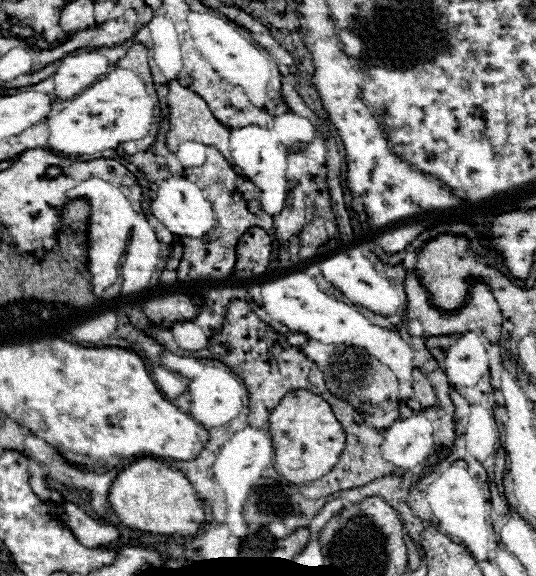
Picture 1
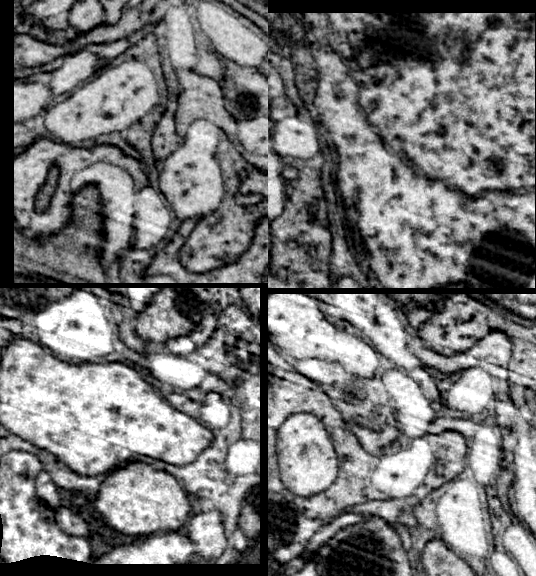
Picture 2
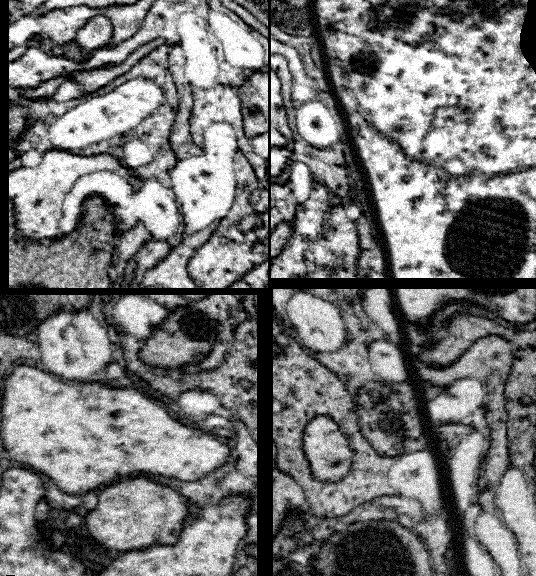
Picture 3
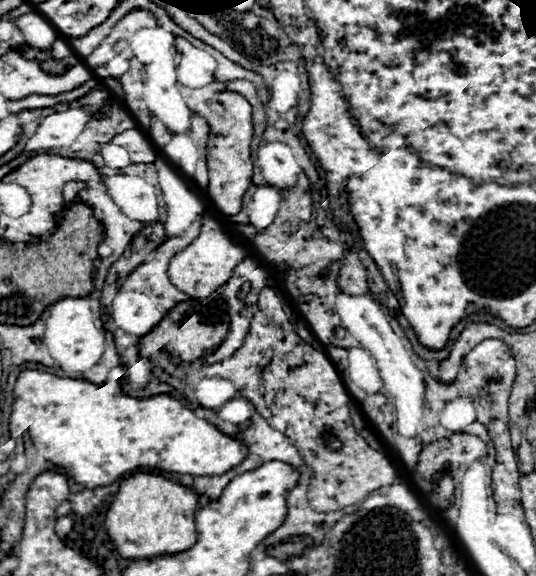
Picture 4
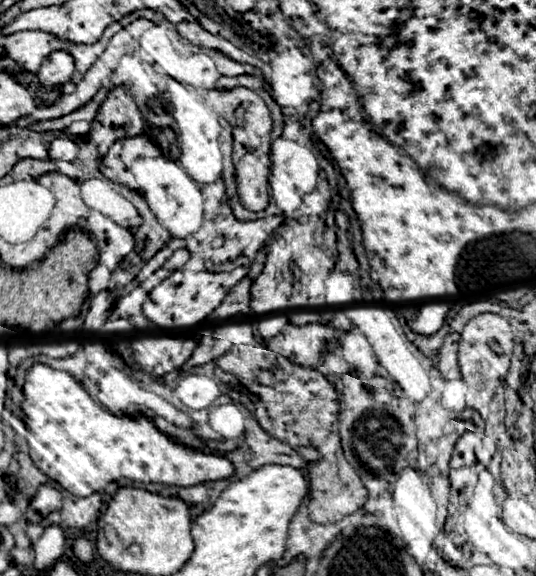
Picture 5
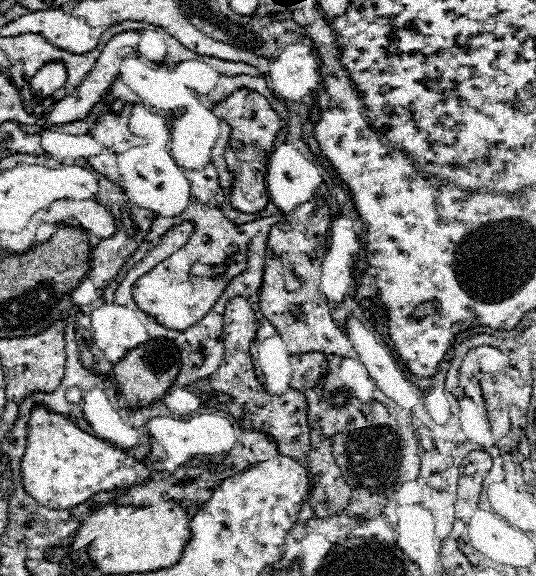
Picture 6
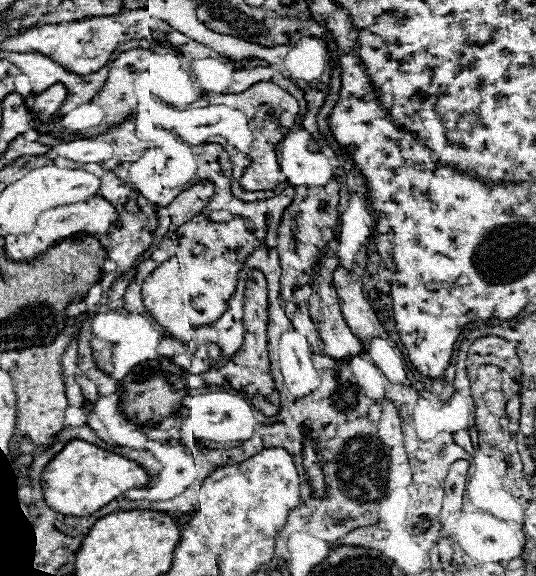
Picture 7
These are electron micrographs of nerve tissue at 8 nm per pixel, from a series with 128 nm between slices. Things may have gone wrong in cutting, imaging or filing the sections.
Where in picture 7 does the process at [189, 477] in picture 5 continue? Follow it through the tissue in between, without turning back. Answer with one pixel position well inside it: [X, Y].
[81, 479]

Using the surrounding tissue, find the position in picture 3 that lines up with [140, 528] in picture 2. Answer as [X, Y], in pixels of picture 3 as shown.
[140, 538]

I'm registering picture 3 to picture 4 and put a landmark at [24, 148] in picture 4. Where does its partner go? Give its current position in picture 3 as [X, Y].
[42, 148]

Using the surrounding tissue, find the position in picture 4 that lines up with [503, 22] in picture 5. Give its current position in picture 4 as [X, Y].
[490, 38]

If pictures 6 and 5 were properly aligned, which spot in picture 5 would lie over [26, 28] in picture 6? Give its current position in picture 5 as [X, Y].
[29, 32]

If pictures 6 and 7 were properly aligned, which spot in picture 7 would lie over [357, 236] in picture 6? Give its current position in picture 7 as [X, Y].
[365, 222]

